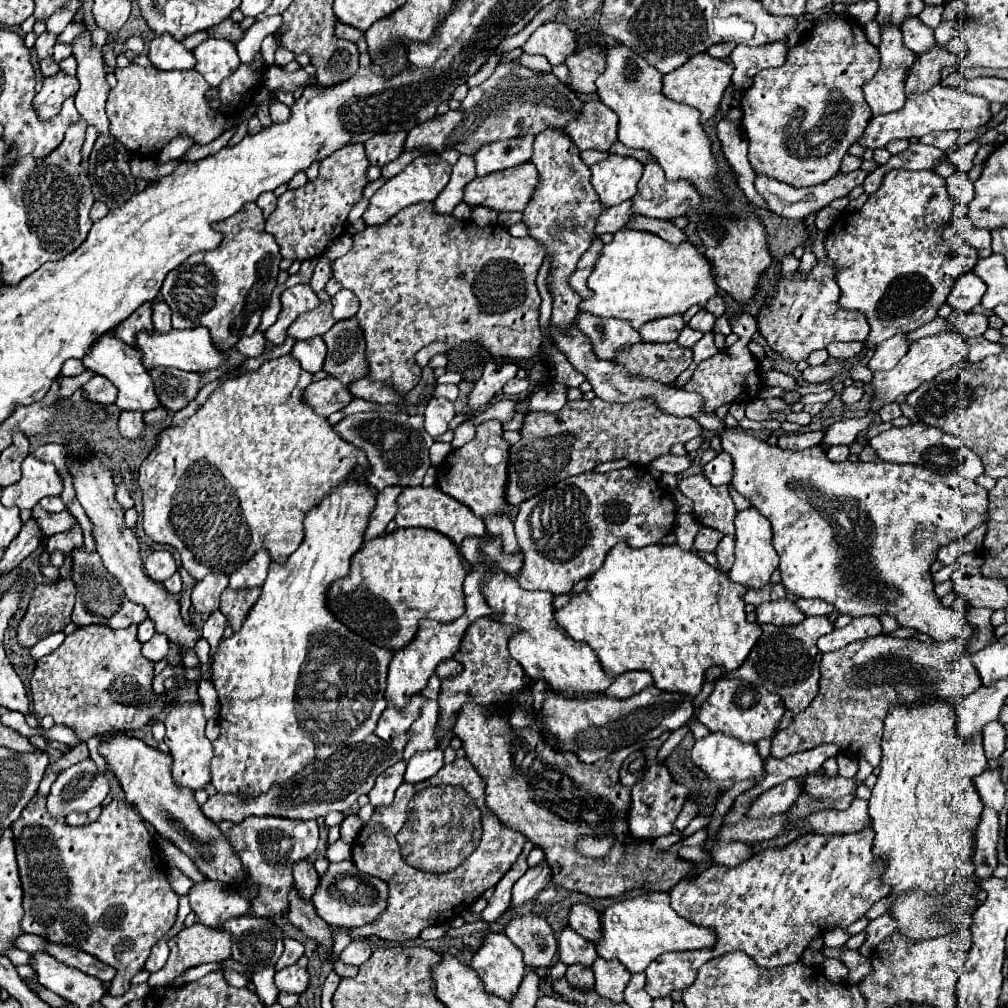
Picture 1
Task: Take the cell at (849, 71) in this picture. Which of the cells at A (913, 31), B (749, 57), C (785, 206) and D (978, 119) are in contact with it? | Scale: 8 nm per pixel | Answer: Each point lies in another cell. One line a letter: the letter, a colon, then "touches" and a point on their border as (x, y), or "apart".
A: apart
B: touches (773, 66)
C: touches (791, 185)
D: touches (865, 128)

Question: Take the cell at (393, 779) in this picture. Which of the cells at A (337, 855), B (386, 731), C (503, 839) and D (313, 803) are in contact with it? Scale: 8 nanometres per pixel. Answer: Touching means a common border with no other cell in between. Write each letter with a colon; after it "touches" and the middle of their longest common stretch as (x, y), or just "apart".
A: apart
B: apart
C: touches (393, 798)
D: touches (381, 773)

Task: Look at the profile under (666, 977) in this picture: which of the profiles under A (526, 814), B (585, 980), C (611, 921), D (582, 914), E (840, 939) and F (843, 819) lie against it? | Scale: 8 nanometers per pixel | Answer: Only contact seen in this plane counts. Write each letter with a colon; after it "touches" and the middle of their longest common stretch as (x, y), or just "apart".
A: touches (682, 881)
B: apart
C: touches (688, 922)
D: apart
E: touches (831, 929)
F: touches (837, 833)

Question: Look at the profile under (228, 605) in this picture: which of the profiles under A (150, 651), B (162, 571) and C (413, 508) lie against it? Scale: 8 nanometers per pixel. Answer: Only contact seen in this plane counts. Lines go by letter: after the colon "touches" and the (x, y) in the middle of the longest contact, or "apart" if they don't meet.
A: apart
B: apart
C: apart

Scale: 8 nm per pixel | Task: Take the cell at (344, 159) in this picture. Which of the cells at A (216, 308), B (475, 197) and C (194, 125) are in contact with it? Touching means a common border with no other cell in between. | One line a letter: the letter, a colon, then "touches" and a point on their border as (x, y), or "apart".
A: touches (273, 237)
B: apart
C: apart

